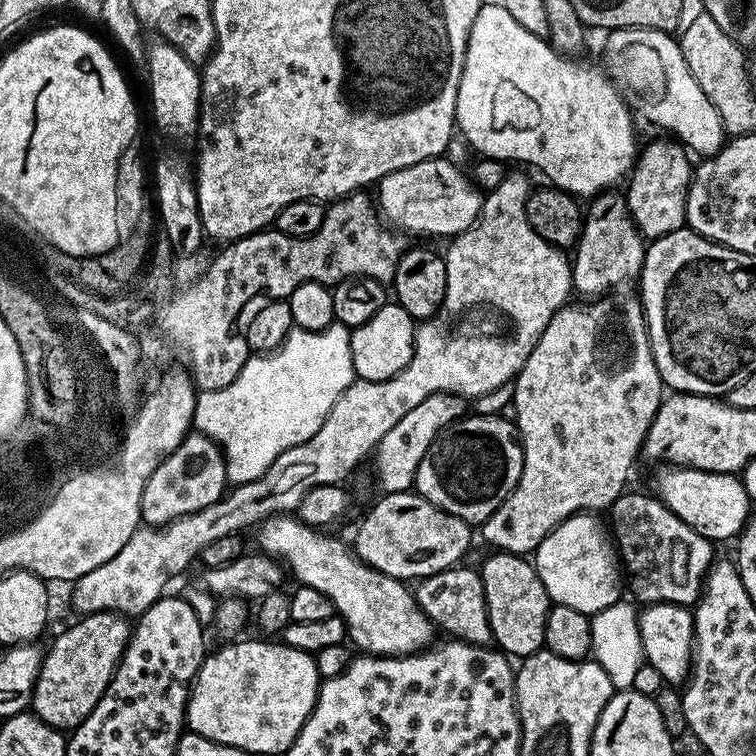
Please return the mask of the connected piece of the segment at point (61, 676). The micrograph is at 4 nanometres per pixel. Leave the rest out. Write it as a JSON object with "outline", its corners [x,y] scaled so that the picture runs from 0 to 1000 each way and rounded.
{"outline":[[[118,810],[107,813],[104,819],[102,825],[93,827],[70,849],[69,858],[62,858],[42,914],[41,940],[67,963],[99,966],[124,939],[124,934],[130,934],[130,929],[138,922],[140,907],[146,907],[148,893],[153,889],[153,880],[167,860],[169,847],[175,843],[176,827],[171,816],[156,810]]]}

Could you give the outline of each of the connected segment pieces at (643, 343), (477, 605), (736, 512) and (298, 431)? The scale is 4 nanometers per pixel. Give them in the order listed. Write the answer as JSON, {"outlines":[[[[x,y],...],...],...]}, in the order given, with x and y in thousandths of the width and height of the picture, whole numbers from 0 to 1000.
{"outlines":[[[[840,390],[825,392],[813,402],[810,394],[794,394],[787,399],[767,399],[772,402],[761,402],[753,399],[741,407],[722,426],[722,437],[717,437],[717,447],[701,463],[701,474],[690,484],[690,489],[683,496],[680,521],[676,529],[676,538],[683,538],[683,550],[680,560],[685,567],[685,575],[689,587],[693,589],[693,615],[690,616],[690,632],[685,643],[664,664],[664,669],[652,680],[644,690],[638,694],[640,714],[646,720],[652,720],[652,726],[663,730],[681,730],[684,733],[708,731],[709,724],[722,713],[724,709],[735,700],[739,693],[749,690],[749,685],[762,681],[763,677],[787,679],[788,672],[808,673],[810,665],[828,649],[825,639],[831,635],[831,628],[836,624],[836,612],[841,603],[848,602],[852,591],[852,581],[862,562],[862,554],[868,552],[868,544],[872,542],[876,530],[881,524],[881,509],[870,495],[870,484],[865,479],[865,468],[860,458],[857,446],[857,427],[852,419],[852,407]]],[[[604,749],[591,751],[573,762],[562,762],[549,774],[548,787],[553,802],[566,816],[573,827],[582,831],[597,845],[611,847],[616,852],[634,852],[646,854],[652,851],[648,833],[648,817],[643,812],[643,791],[634,755],[628,750],[614,751]]],[[[874,618],[868,630],[866,655],[907,696],[923,701],[935,714],[972,716],[979,702],[992,687],[989,676],[997,672],[997,663],[984,647],[984,636],[978,628],[962,624],[930,624],[922,619]]],[[[440,426],[431,437],[411,439],[388,433],[385,442],[364,466],[329,470],[315,500],[294,516],[265,519],[254,554],[258,570],[275,577],[292,594],[298,608],[300,639],[311,643],[336,638],[378,595],[405,585],[423,567],[442,532],[472,501],[463,468],[466,440],[455,429]]]]}

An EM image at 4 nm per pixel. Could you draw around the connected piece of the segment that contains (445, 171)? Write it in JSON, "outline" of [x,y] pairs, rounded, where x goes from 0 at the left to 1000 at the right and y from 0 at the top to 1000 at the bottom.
{"outline":[[[593,209],[560,212],[548,220],[521,225],[500,241],[501,284],[520,303],[534,310],[546,307],[550,312],[602,315],[624,300],[635,287],[636,255],[615,229],[614,233]]]}

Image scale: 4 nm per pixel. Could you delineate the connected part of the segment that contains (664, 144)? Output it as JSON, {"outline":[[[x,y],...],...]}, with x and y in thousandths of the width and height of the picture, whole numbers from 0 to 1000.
{"outline":[[[889,183],[878,184],[884,185],[862,185],[845,197],[841,216],[828,238],[828,263],[836,292],[848,312],[858,319],[906,300],[907,262],[918,226],[917,213],[910,213],[911,202],[905,192]]]}

